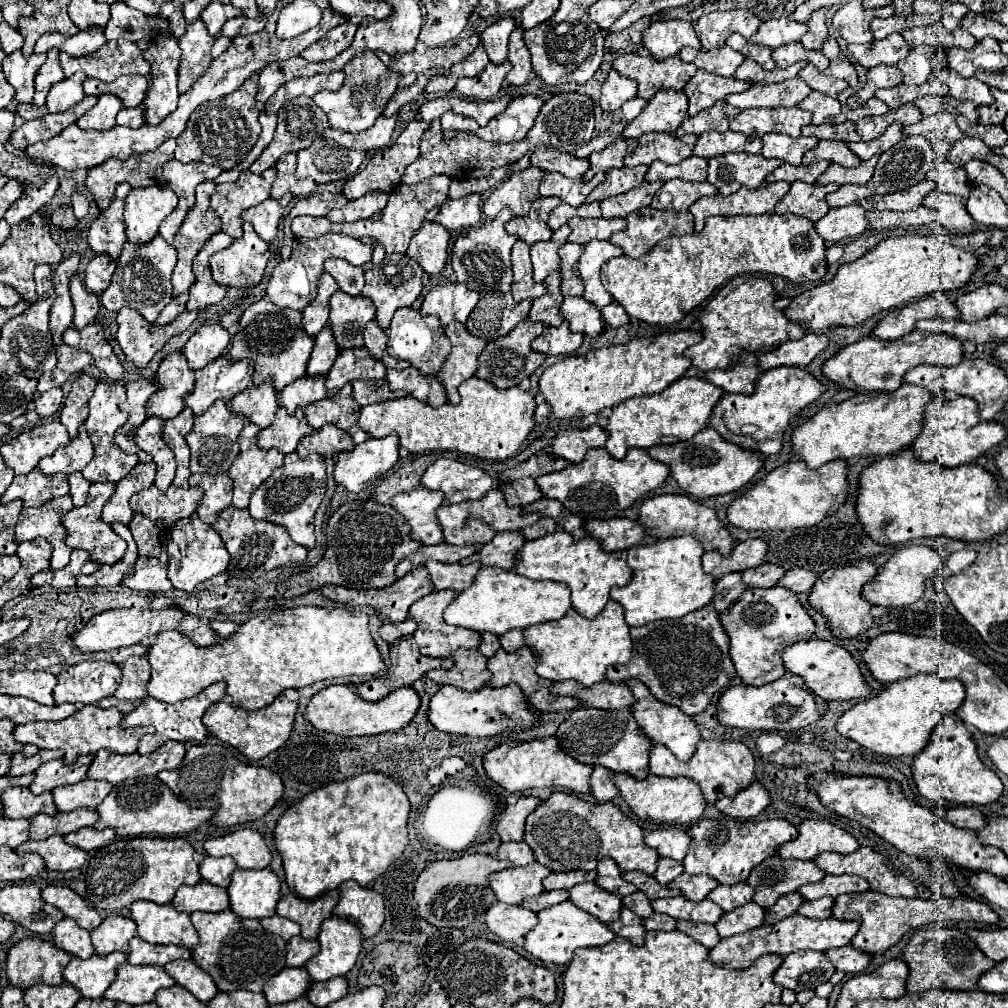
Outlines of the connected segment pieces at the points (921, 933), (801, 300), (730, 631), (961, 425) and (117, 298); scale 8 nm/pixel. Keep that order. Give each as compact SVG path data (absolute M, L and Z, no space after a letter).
M928 928L916 930L908 944L902 950L902 958L910 968L910 976L906 980L906 992L922 992L928 988L948 988L948 990L978 990L978 978L994 968L994 960L990 960L982 950L974 946L974 942L956 928Z
M944 235L890 236L862 258L840 266L838 274L812 290L806 290L784 310L792 322L802 322L810 332L832 326L860 324L880 310L900 308L914 298L924 298L934 292L950 292L964 288L978 270L980 260L944 242Z
M778 586L744 590L742 596L720 614L720 622L730 638L730 660L734 662L736 674L748 686L764 686L782 678L786 674L782 664L784 648L814 636L814 620L800 606L794 592Z
M956 396L952 400L934 398L924 412L922 432L912 442L912 452L922 462L938 462L942 466L960 466L970 464L992 446L1000 444L1006 438L1006 430L996 422L978 420L978 404L966 396Z
M156 236L154 240L146 244L132 244L126 242L124 250L118 258L118 266L112 274L110 286L102 292L102 304L110 312L118 312L120 308L128 306L142 314L148 322L154 322L158 314L164 310L164 306L172 300L172 270L176 264L176 248L162 240L162 236Z

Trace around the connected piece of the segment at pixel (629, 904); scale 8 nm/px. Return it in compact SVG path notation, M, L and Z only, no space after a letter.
M634 892L634 894L630 894L630 896L624 896L622 898L622 904L626 906L626 908L630 908L636 916L640 916L640 918L646 918L646 916L650 916L650 914L654 914L654 910L652 910L652 906L650 906L650 900L646 900L646 896L642 896L642 892Z

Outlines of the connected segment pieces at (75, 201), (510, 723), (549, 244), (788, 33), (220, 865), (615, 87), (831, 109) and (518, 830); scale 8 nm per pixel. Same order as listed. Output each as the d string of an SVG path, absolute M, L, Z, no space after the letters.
M75 192L71 199L75 217L80 219L86 216L90 207L90 202L87 197L81 193Z
M440 686L440 690L430 698L428 706L428 720L436 730L460 736L496 736L506 730L526 730L536 724L536 714L526 708L526 698L522 696L520 688L506 686L506 688L490 688L484 686L476 692L466 692L450 686Z
M564 224L552 234L550 240L538 242L532 246L532 266L534 266L534 280L536 282L542 282L552 270L558 270L558 266L560 266L558 248L562 244L566 244L568 236L570 236L570 228Z
M778 18L766 20L760 24L758 32L750 38L752 44L766 44L768 48L778 48L782 44L800 40L808 32L808 26L796 22L794 18Z
M206 856L200 862L202 880L208 882L208 884L220 886L220 888L226 888L226 884L230 884L228 880L230 880L234 870L236 870L236 864L228 856L226 858L210 858L210 856Z
M610 70L606 82L602 84L602 98L600 98L600 106L602 110L606 112L614 112L614 110L620 110L620 106L626 102L626 100L632 100L636 98L638 90L636 90L636 82L618 74L616 70Z
M810 92L806 100L798 104L802 110L812 112L812 122L814 124L824 124L828 118L840 114L840 102L832 96L826 96L822 92Z
M526 796L526 798L520 798L514 806L504 808L504 810L498 814L498 820L496 820L496 832L498 832L500 840L502 840L502 842L520 842L520 840L522 840L522 832L524 832L526 816L528 816L538 804L540 804L538 798Z

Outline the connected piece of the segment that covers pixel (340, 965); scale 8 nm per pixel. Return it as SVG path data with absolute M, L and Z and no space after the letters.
M332 916L322 922L316 940L320 944L320 952L304 964L304 968L310 972L310 978L314 982L322 982L336 976L346 976L362 948L358 928L354 928L350 920Z

